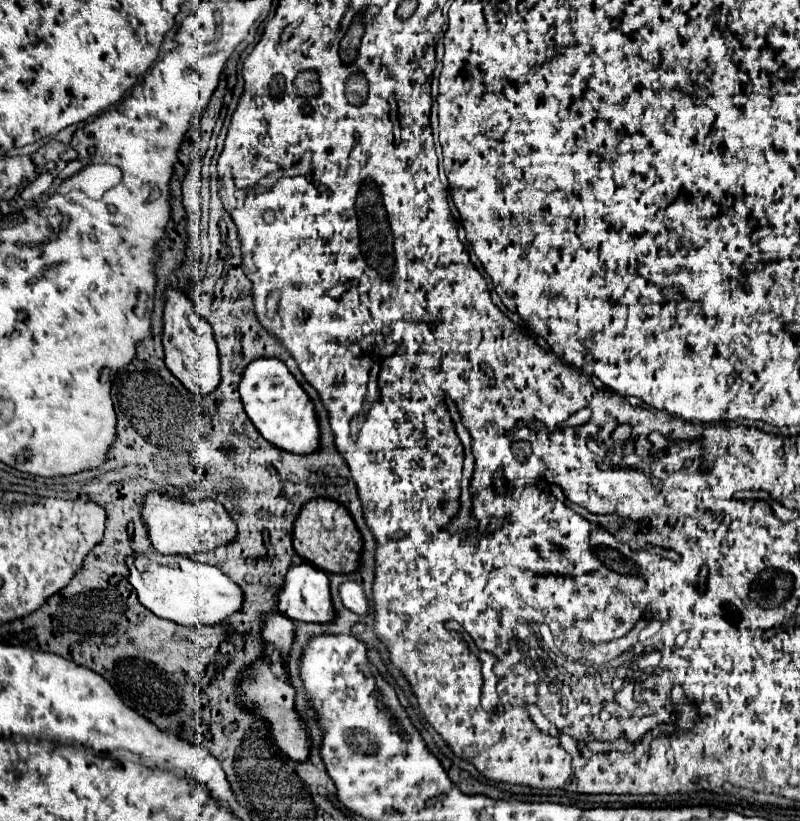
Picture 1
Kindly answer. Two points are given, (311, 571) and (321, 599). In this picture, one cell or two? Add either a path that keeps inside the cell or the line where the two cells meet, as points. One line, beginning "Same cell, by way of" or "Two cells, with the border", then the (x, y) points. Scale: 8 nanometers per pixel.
Same cell, by way of (308, 586)

